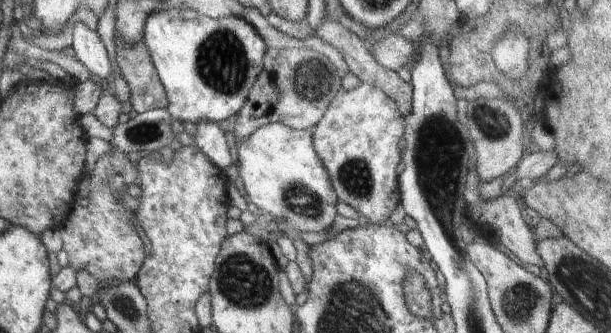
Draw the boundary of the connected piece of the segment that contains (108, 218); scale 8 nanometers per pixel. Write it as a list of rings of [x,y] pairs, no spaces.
[[[112,147],[108,154],[97,160],[89,176],[91,177],[91,193],[89,195],[91,201],[89,205],[84,207],[79,203],[75,203],[59,229],[63,240],[62,249],[69,255],[68,266],[75,271],[85,268],[98,281],[106,281],[107,279],[121,279],[123,282],[135,281],[135,277],[139,273],[146,256],[145,249],[143,248],[143,241],[139,238],[133,223],[131,223],[133,217],[136,220],[134,211],[127,211],[121,199],[118,203],[115,193],[117,191],[125,192],[128,185],[138,183],[136,164],[132,164],[125,153],[121,153],[117,148]]]

